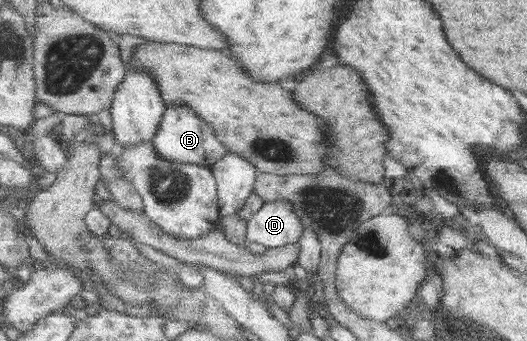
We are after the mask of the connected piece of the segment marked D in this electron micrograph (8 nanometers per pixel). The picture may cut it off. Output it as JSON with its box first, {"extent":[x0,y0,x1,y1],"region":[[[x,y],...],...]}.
{"extent":[246,199,306,247],"region":[[[286,199],[265,202],[248,221],[246,239],[265,247],[283,247],[298,243],[306,227]]]}

